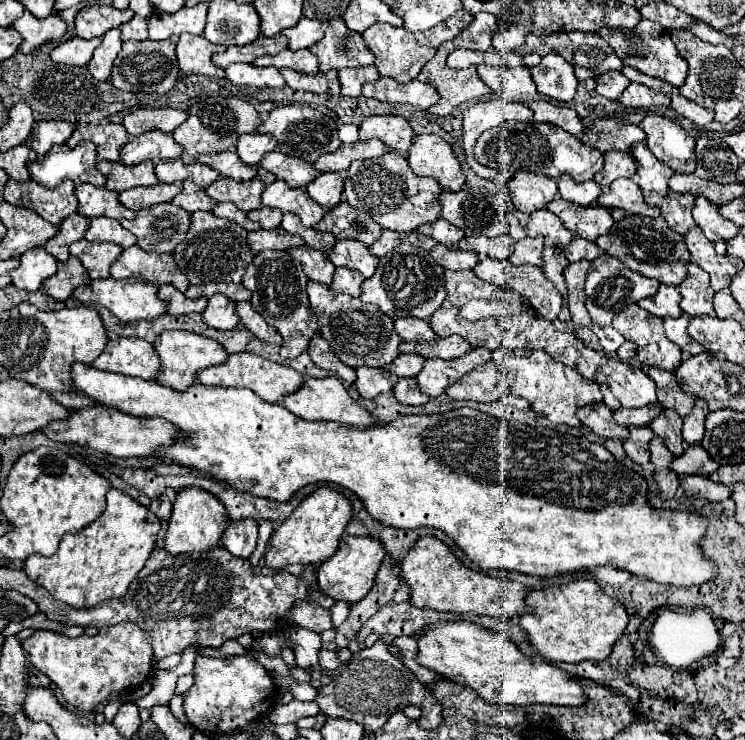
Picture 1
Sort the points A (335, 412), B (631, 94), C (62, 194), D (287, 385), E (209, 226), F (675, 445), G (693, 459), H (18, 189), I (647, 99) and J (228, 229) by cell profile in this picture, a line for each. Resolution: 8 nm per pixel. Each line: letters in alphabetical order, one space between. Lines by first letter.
A
B I
C H
D
E J
F
G

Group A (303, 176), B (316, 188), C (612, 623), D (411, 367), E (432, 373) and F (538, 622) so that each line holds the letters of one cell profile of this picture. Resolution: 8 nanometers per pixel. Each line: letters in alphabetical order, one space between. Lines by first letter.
A
B
C F
D
E

